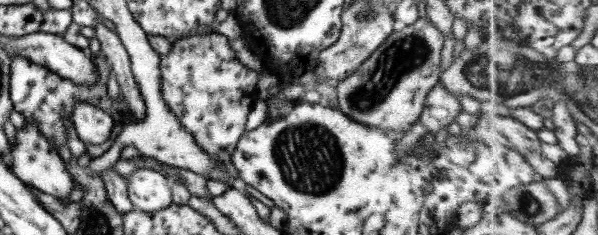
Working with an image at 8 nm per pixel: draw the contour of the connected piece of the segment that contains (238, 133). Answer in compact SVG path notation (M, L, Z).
M213 32L213 35L195 35L185 37L173 42L171 51L161 56L161 90L167 108L176 115L185 131L193 133L196 144L209 153L225 170L237 178L235 167L231 163L232 153L235 151L239 138L246 132L245 123L252 106L258 98L257 72L243 66L237 59L235 50L229 47L231 41Z

